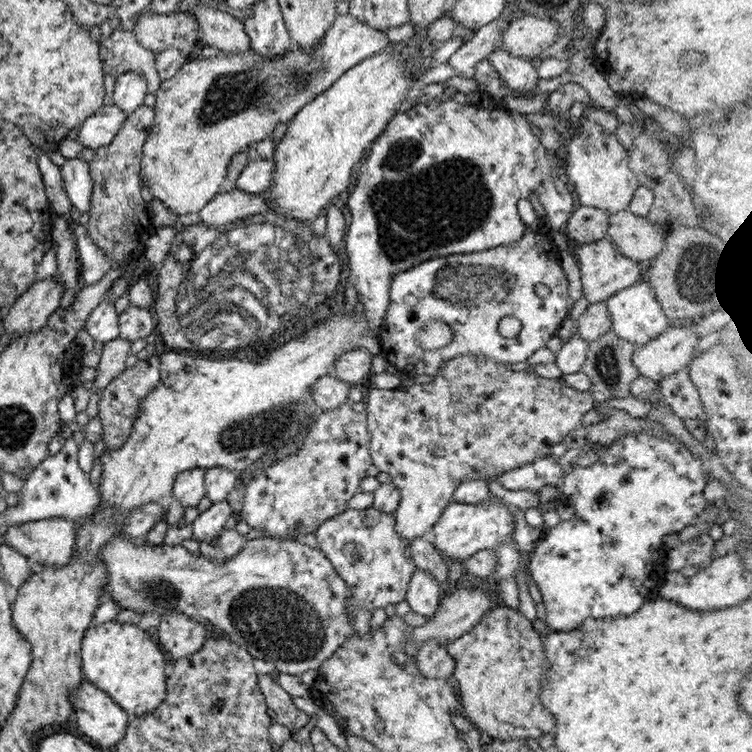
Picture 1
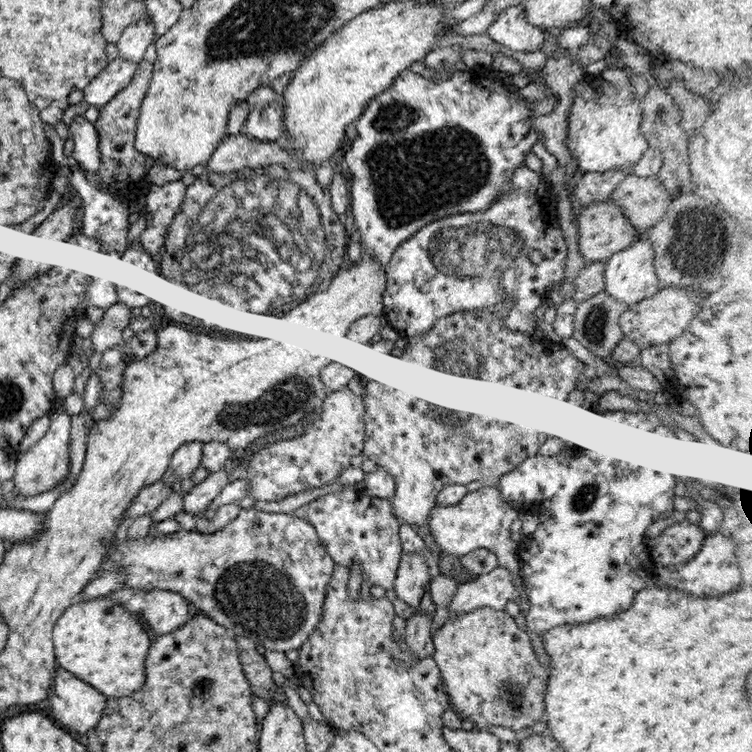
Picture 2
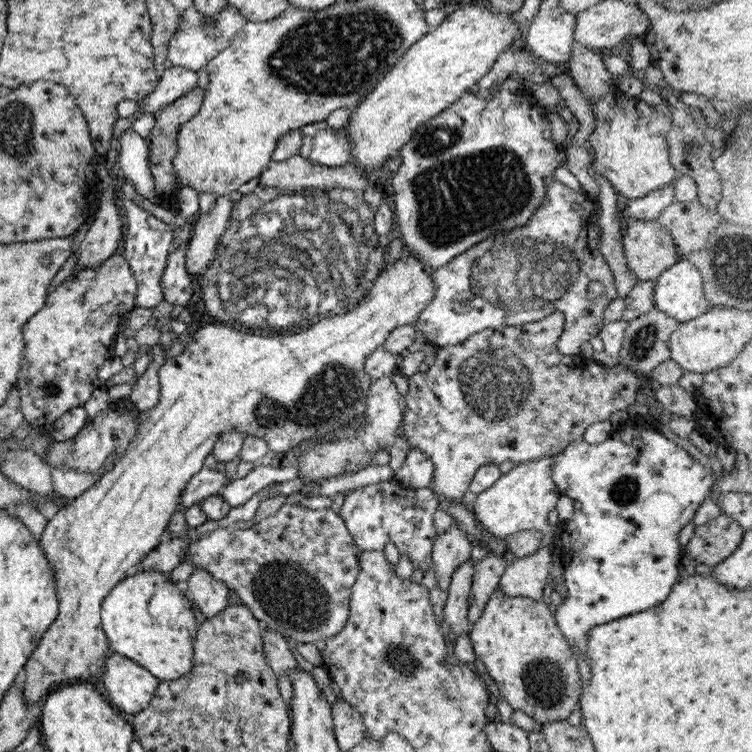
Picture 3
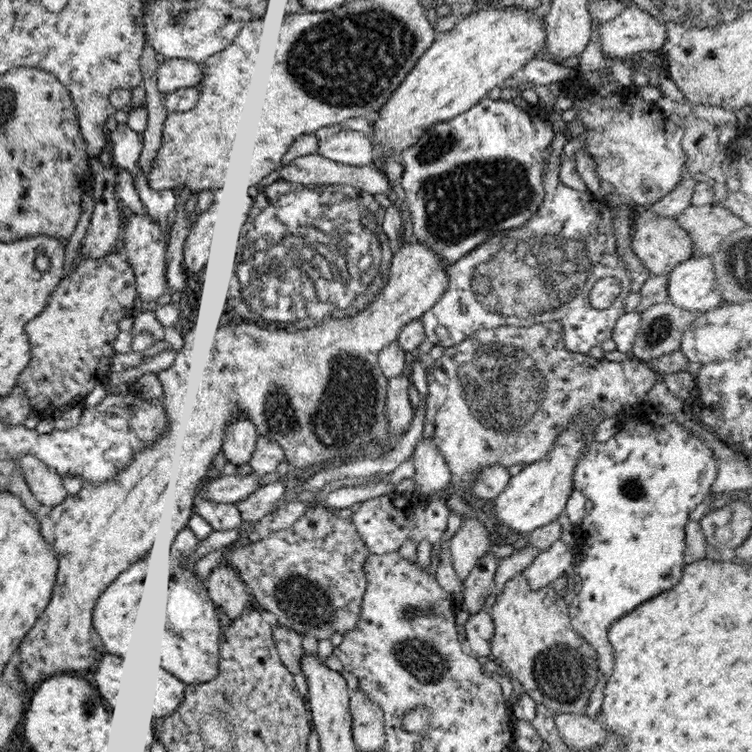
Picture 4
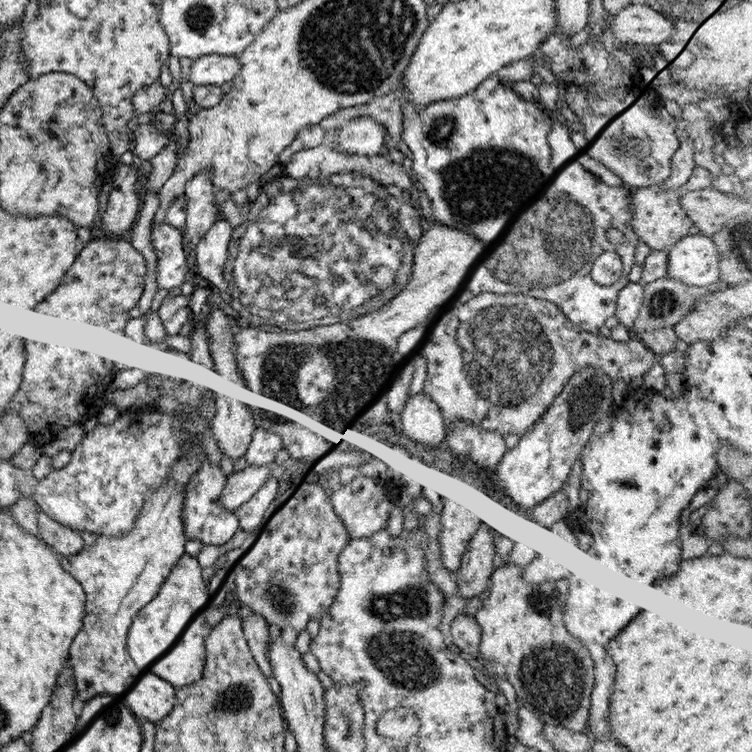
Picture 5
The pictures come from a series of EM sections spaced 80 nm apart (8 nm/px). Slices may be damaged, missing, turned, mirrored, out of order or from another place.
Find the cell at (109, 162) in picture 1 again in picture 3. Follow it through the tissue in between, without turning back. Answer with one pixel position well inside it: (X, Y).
(162, 142)

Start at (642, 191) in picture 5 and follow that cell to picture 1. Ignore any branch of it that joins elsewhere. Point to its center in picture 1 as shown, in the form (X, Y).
(603, 271)

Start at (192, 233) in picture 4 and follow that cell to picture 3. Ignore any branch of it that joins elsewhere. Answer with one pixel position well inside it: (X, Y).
(208, 229)

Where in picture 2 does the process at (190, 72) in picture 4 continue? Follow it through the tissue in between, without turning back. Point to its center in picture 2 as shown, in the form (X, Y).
(116, 74)

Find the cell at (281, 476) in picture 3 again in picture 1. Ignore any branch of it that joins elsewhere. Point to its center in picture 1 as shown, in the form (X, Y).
(208, 524)

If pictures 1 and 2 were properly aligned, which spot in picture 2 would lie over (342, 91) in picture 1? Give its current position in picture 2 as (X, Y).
(334, 41)

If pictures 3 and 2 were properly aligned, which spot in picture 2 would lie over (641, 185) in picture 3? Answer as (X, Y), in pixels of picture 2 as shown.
(609, 157)

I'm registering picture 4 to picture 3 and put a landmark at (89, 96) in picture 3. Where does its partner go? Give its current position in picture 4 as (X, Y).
(73, 83)

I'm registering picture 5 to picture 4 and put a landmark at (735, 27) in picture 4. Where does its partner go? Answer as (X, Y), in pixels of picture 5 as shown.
(725, 17)

